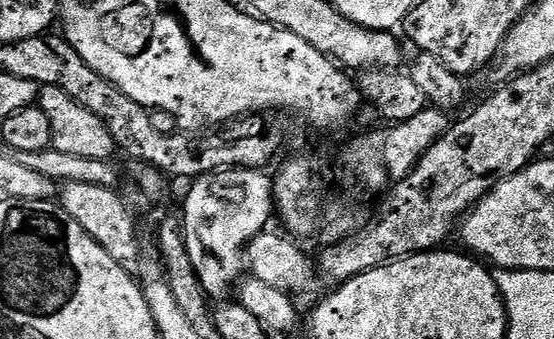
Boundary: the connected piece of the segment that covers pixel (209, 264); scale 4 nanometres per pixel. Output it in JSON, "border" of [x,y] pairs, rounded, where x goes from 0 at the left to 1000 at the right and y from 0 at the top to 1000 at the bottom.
{"border":[[[477,499],[390,501],[379,513],[370,513],[363,525],[347,528],[343,549],[348,552],[334,572],[330,676],[338,743],[345,752],[345,779],[352,779],[352,802],[379,882],[406,885],[419,870],[413,867],[419,855],[422,864],[431,823],[446,796],[449,711],[473,690],[491,658],[486,652],[496,643],[493,525],[487,516],[478,516],[478,510]]]}

